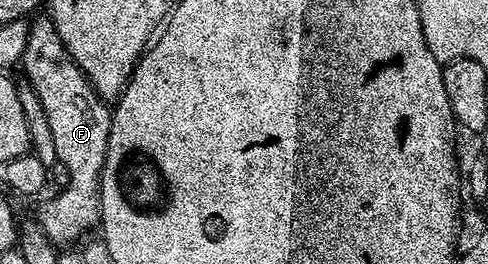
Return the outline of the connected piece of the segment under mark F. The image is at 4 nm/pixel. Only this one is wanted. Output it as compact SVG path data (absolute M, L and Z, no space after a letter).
M34 21L30 25L27 48L19 66L25 69L24 81L33 86L43 104L51 133L57 140L57 161L67 164L67 172L71 175L71 184L42 208L39 221L53 243L73 244L76 238L83 237L101 221L101 173L107 152L111 110L105 99L93 91L73 57L65 51L52 21Z

